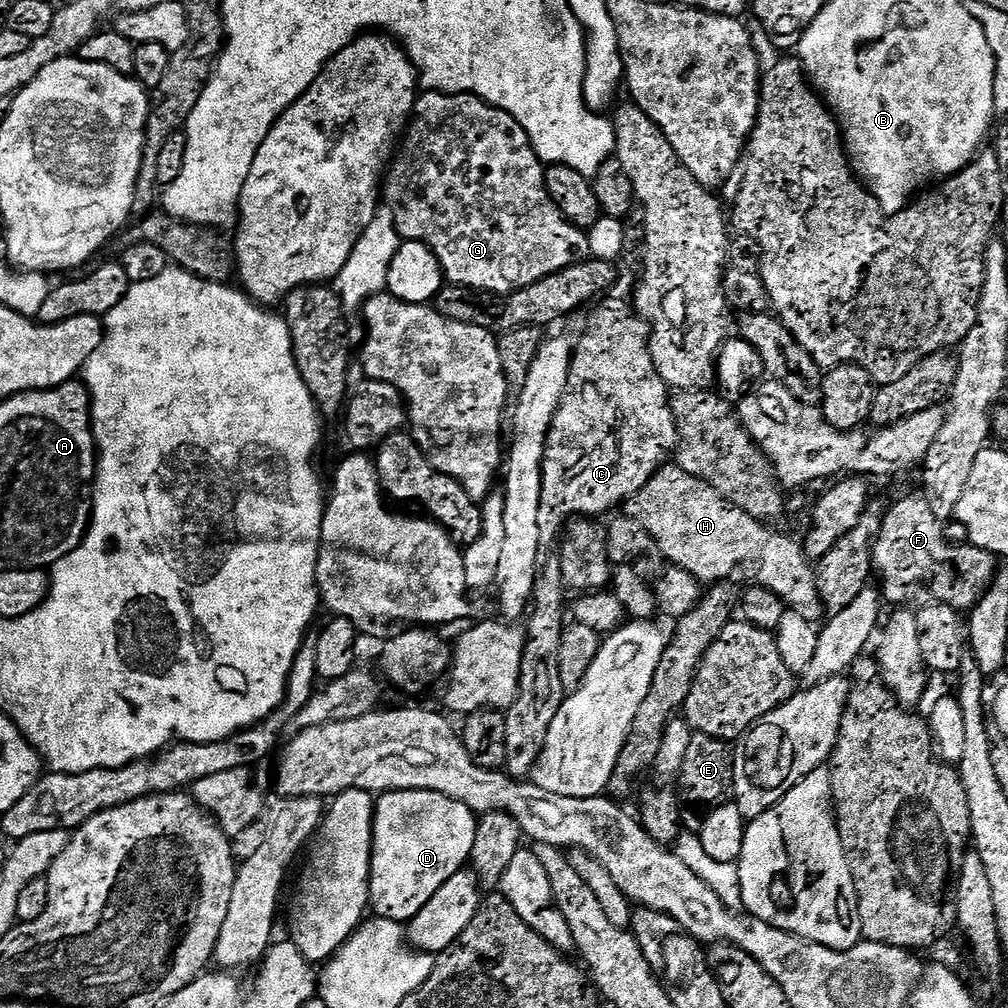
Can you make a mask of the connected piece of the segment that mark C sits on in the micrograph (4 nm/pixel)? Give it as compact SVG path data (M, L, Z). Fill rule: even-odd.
M601 299L599 303L600 305L597 306L596 309L593 310L592 313L588 316L588 324L592 328L596 328L592 332L593 340L592 344L596 347L596 380L579 380L576 377L576 374L569 375L568 384L564 387L564 396L560 399L560 405L558 406L556 413L554 414L554 418L552 419L552 425L550 426L550 430L548 431L548 445L544 448L544 461L542 462L542 492L540 494L540 505L538 506L538 562L536 563L536 577L534 578L534 586L532 590L532 597L530 599L530 611L527 613L526 621L528 620L528 624L526 623L526 635L524 638L524 653L522 654L522 666L520 667L520 681L518 682L518 694L514 698L514 702L511 706L504 712L504 717L506 718L506 762L504 763L504 768L506 769L509 776L513 778L528 778L531 777L532 770L535 767L536 763L539 762L539 755L542 754L543 750L543 743L546 742L546 734L550 728L550 722L554 718L555 714L558 713L558 708L562 706L565 697L566 697L566 689L562 686L562 678L558 678L558 646L562 646L562 634L564 633L564 629L566 627L566 600L564 604L564 592L566 593L566 585L564 583L564 579L562 578L562 562L560 561L560 542L562 539L562 533L566 527L566 522L573 519L573 518L600 518L600 515L603 512L611 513L613 510L611 508L616 508L623 505L629 497L633 496L635 492L638 490L642 490L642 486L646 486L646 482L650 482L650 478L652 475L655 474L660 467L673 455L675 446L676 446L676 423L674 422L674 418L672 417L672 409L670 407L670 389L667 384L662 382L662 378L656 373L656 367L652 362L652 355L650 354L650 350L648 349L648 325L644 323L644 320L641 319L640 316L636 315L635 307L631 303L628 304L624 300L604 300Z

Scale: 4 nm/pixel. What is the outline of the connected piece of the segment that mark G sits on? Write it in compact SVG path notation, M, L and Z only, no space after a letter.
M425 91L423 94L417 95L416 105L412 107L412 115L406 125L406 131L403 133L402 143L387 169L386 179L382 184L382 196L386 201L386 207L394 214L394 222L401 237L404 240L417 240L425 244L438 258L448 284L456 284L460 288L470 288L481 294L505 296L508 292L517 292L520 288L538 282L543 276L549 276L566 266L576 264L589 255L585 229L571 224L562 214L562 210L558 210L558 206L554 206L554 202L546 190L544 169L545 165L536 156L536 150L533 148L526 130L522 130L520 123L510 114L506 114L500 108L495 108L493 104L488 104L485 100L480 100L471 92Z

